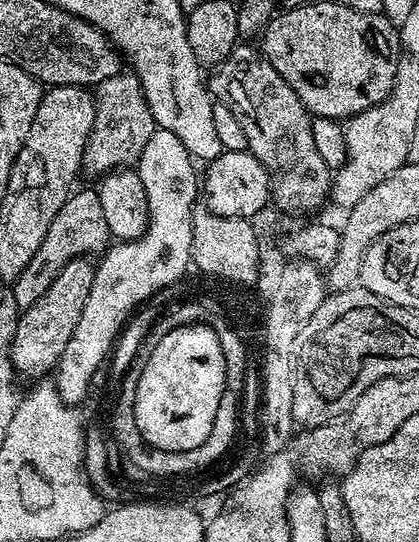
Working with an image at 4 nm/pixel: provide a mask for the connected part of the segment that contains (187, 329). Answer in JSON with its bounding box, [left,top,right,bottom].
[136,323,223,450]

